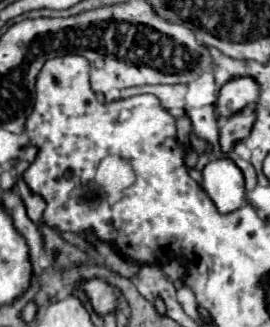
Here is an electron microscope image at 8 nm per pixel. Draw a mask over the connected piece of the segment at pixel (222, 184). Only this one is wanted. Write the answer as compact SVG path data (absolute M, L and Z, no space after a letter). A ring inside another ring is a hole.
M230 158L210 160L202 170L202 188L221 214L228 214L246 202L244 174Z

